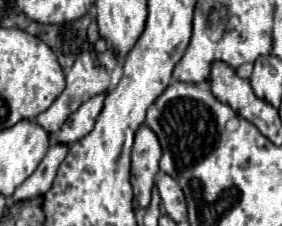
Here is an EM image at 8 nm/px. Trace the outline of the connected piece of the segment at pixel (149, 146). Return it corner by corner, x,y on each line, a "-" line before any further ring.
141,125
135,133
135,143
131,151
131,185
139,207
147,207
151,201
151,189
159,171
159,159
159,139
151,129
147,129
147,125

